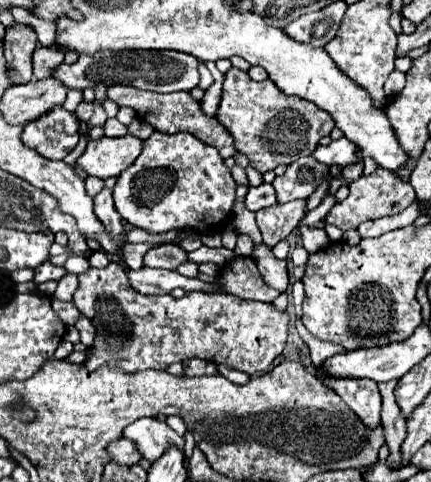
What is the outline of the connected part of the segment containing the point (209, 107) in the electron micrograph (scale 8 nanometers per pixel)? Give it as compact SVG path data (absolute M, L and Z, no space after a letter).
M206 61L205 65L211 75L215 77L215 85L211 85L211 87L205 91L205 97L203 97L203 101L201 101L201 107L203 107L203 111L205 111L207 115L215 115L221 101L223 73L217 69L215 62Z

